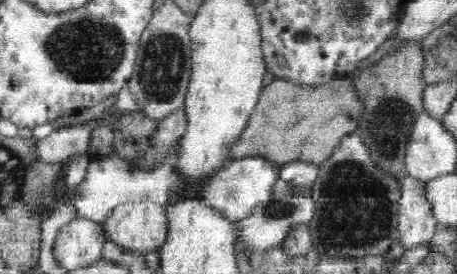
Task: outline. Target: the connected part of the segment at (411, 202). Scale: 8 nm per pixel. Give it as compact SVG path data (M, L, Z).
M409 176L403 182L400 185L396 244L403 250L413 250L430 242L436 235L438 224L423 197L426 181Z

